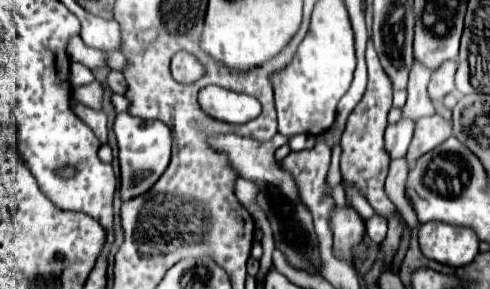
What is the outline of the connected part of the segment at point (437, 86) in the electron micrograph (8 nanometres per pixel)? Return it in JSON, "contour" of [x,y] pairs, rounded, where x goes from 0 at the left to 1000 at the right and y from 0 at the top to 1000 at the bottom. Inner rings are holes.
{"contour":[[[927,211],[906,218],[894,246],[882,253],[882,273],[878,273],[878,294],[873,294],[873,329],[878,329],[882,349],[906,343],[927,308],[927,253],[931,253]]]}

